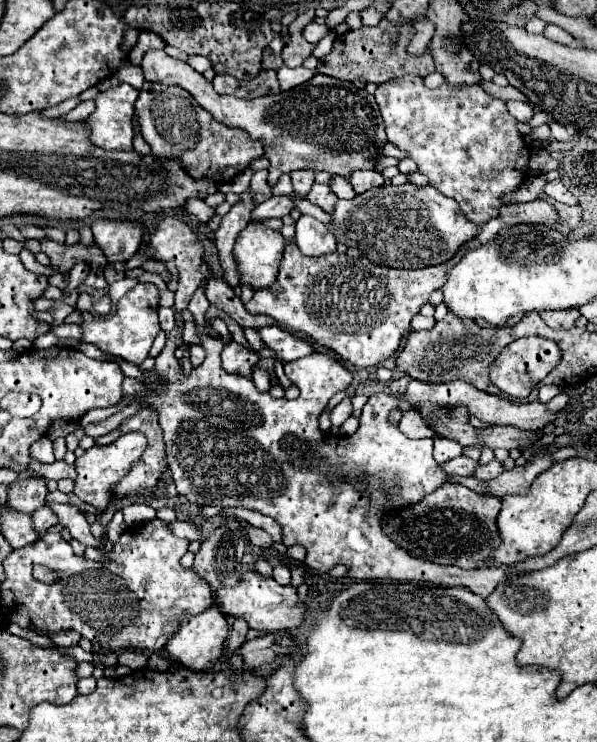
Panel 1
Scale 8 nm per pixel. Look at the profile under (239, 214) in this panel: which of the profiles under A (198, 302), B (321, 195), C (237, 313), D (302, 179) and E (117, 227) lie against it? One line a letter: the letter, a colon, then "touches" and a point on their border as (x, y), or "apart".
A: apart
B: apart
C: touches (226, 282)
D: apart
E: apart

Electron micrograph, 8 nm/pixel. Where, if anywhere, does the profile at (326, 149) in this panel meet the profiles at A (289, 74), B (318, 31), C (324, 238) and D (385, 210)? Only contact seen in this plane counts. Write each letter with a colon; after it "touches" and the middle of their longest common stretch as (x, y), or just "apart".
A: touches (299, 84)
B: apart
C: apart
D: apart

